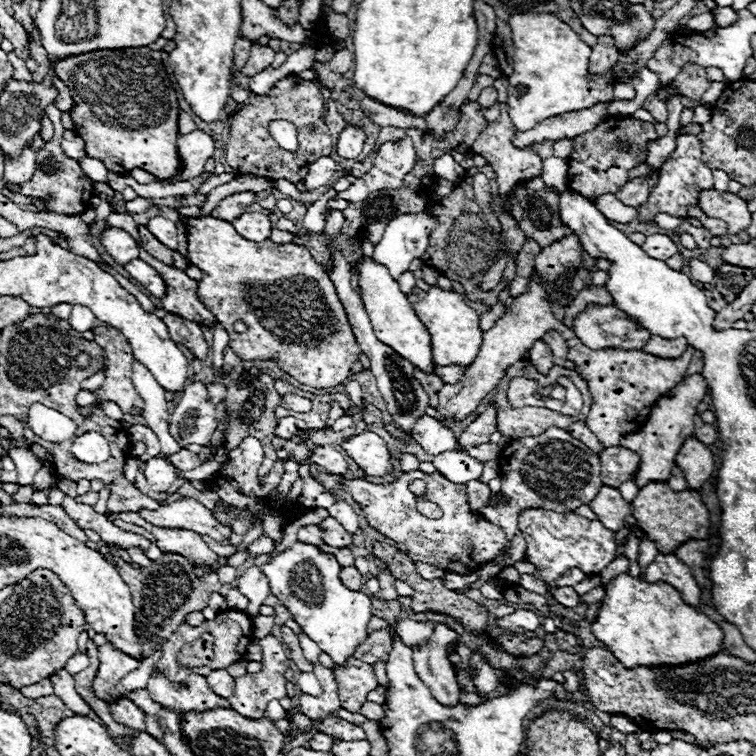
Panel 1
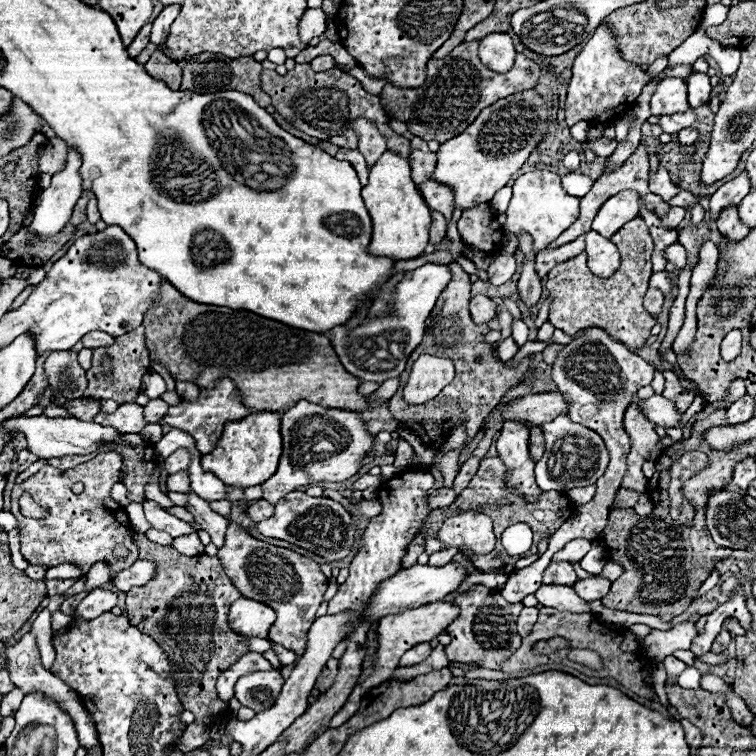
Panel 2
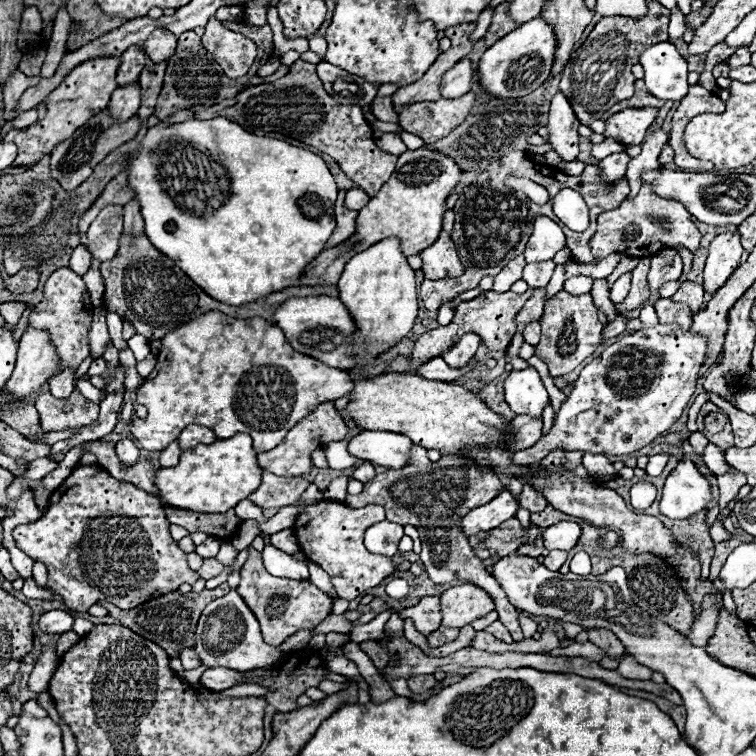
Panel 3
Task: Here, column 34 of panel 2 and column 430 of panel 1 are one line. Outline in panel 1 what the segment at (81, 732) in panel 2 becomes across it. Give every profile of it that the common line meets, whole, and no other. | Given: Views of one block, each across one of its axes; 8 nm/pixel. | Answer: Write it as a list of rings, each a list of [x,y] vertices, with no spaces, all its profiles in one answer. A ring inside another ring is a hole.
[[[436,624],[430,642],[414,652],[414,668],[418,678],[422,678],[442,706],[456,706],[459,703],[460,688],[454,664],[448,660],[450,644],[456,642],[456,638],[458,634],[452,628],[446,624]]]

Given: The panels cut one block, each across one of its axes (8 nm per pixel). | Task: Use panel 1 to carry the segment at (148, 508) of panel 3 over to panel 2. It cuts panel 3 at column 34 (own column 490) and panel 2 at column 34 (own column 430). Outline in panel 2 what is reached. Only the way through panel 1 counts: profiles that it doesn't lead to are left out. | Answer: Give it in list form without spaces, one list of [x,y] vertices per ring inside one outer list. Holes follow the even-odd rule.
[[[108,450],[108,452],[96,454],[96,458],[84,462],[84,464],[78,464],[76,468],[70,468],[70,470],[42,466],[24,484],[14,486],[10,512],[18,520],[22,556],[30,564],[38,564],[38,566],[46,566],[46,568],[54,568],[58,564],[68,562],[68,564],[78,566],[82,570],[82,574],[86,574],[92,568],[92,564],[96,564],[96,562],[114,564],[112,550],[116,544],[124,544],[130,550],[130,556],[126,560],[118,562],[118,570],[110,570],[110,584],[114,584],[116,574],[130,568],[136,562],[136,552],[138,552],[138,544],[132,538],[134,530],[126,516],[126,510],[118,502],[114,502],[110,496],[112,486],[122,482],[124,476],[126,476],[126,472],[124,472],[122,456],[116,454],[114,450]],[[76,482],[84,484],[82,494],[72,494],[72,486]],[[24,492],[30,492],[34,502],[48,510],[46,518],[36,520],[36,518],[26,518],[20,514],[18,500]]]

